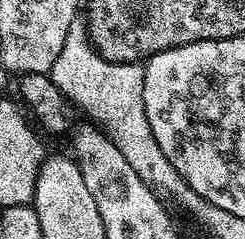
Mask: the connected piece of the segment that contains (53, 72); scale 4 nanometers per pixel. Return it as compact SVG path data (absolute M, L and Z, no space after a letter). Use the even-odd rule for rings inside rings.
M79 18L68 28L64 46L48 74L75 107L80 106L89 119L95 120L106 135L112 137L117 149L145 184L163 195L169 194L199 221L215 221L222 213L188 186L172 162L168 162L152 134L144 111L143 70L141 63L110 62L99 55L89 41L87 23Z

